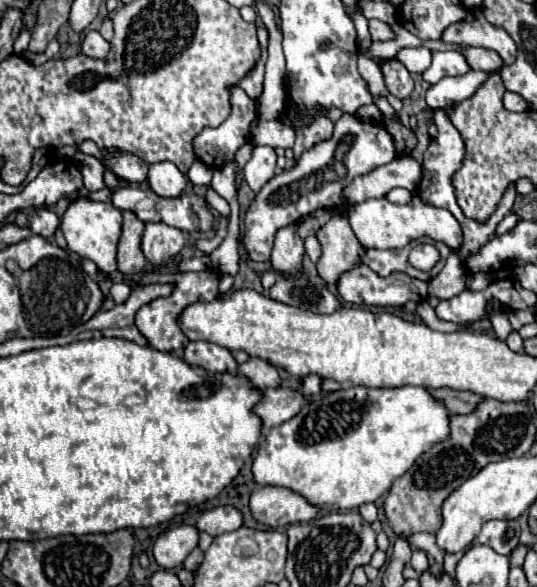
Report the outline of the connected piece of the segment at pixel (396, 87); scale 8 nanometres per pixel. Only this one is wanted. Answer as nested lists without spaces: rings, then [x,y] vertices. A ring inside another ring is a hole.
[[[398,59],[382,61],[382,73],[386,79],[386,87],[392,95],[396,95],[398,99],[406,99],[412,93],[414,81],[412,81],[408,69]]]

